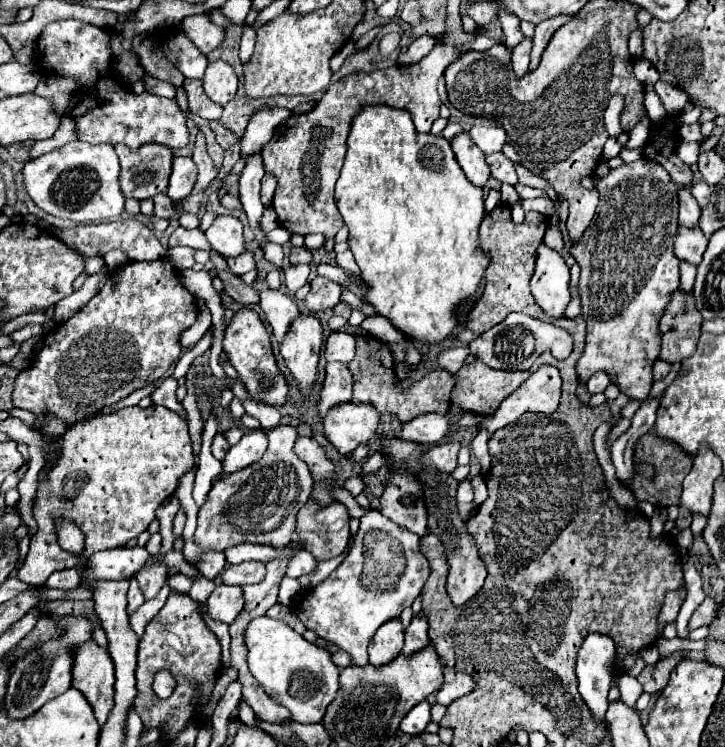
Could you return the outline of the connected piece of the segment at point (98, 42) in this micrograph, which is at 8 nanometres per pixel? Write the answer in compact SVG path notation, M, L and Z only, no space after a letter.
M76 19L52 21L48 23L38 37L38 51L42 65L56 75L70 75L78 81L80 87L94 91L98 107L88 111L84 117L76 119L78 139L88 143L124 143L130 149L138 149L144 143L162 143L170 149L180 149L188 145L186 117L180 111L174 99L156 97L150 93L134 95L130 89L122 87L112 73L112 49L110 49L112 31L96 27Z

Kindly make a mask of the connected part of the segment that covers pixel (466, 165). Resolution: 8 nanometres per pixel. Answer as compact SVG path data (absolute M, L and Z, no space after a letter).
M462 131L458 133L452 141L452 151L456 155L456 161L460 163L462 171L466 173L466 177L478 185L478 187L484 187L488 177L490 177L490 169L488 169L488 163L484 161L484 153L474 145L474 141L470 139L468 131Z

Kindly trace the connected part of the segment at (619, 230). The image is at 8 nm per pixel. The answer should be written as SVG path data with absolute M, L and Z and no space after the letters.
M648 159L624 163L612 169L608 177L596 177L594 181L594 189L600 193L596 217L584 231L582 239L568 249L582 269L578 291L582 297L582 317L588 325L586 347L576 363L576 375L580 383L586 383L596 371L604 371L628 399L644 401L654 383L652 361L660 355L660 313L664 313L668 297L672 297L680 285L680 261L674 255L674 237L678 231L678 187L662 165Z

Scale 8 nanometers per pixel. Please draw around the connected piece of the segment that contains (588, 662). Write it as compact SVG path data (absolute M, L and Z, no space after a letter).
M592 633L582 643L578 651L576 675L578 675L578 691L588 705L592 719L596 723L606 723L608 709L608 691L612 687L612 671L614 671L616 647L614 641L606 635Z

